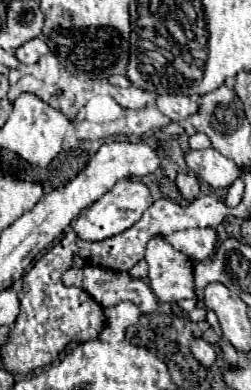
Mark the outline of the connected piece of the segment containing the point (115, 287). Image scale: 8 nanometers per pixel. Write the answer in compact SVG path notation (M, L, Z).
M86 263L84 267L72 265L70 269L64 271L62 283L66 287L80 287L80 289L84 289L88 295L92 295L104 307L116 305L120 301L132 301L140 309L140 313L144 313L144 315L152 315L158 309L158 299L154 297L154 293L150 291L150 287L142 279L130 277L128 273L122 273L122 271L104 269L104 267L96 267L96 265L90 265L90 263Z

